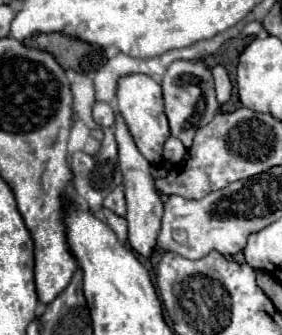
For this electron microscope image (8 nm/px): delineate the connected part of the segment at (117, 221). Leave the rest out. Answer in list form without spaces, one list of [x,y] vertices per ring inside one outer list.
[[[103,208],[101,212],[103,212],[103,216],[105,216],[105,224],[117,234],[117,238],[119,238],[121,242],[125,242],[125,240],[127,240],[127,220],[125,220],[123,216],[113,214],[109,208]]]

